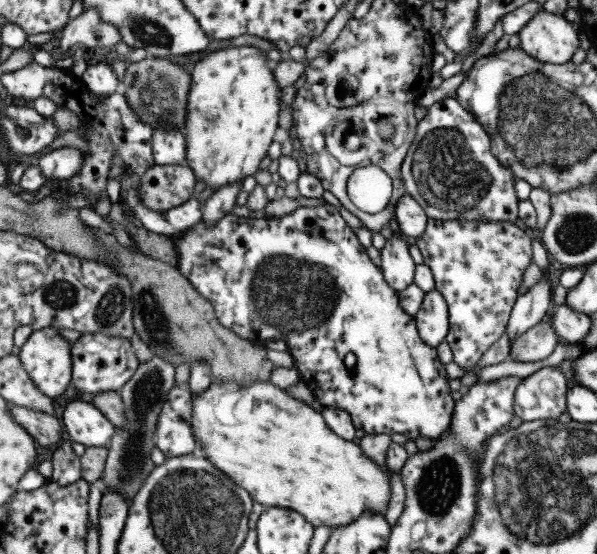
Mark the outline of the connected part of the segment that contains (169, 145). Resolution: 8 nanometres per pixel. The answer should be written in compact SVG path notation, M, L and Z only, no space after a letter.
M154 129L151 147L155 163L160 166L185 164L186 143L178 129Z

